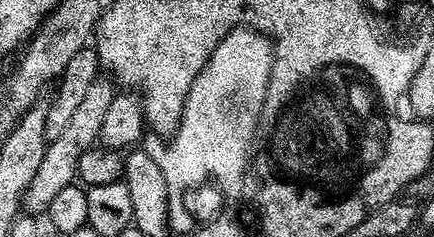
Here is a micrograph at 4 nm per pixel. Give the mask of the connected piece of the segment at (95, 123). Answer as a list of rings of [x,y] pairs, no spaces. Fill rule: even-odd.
[[[97,79],[94,83],[90,83],[90,91],[86,91],[86,99],[82,99],[81,105],[74,111],[74,119],[70,119],[70,123],[66,123],[66,131],[62,131],[62,135],[49,140],[42,155],[42,163],[38,167],[30,187],[24,192],[22,205],[29,214],[47,214],[54,195],[58,195],[58,191],[62,191],[62,187],[73,184],[77,180],[83,153],[100,141],[102,119],[118,92],[117,86],[111,80],[108,80],[109,82],[104,80]]]

